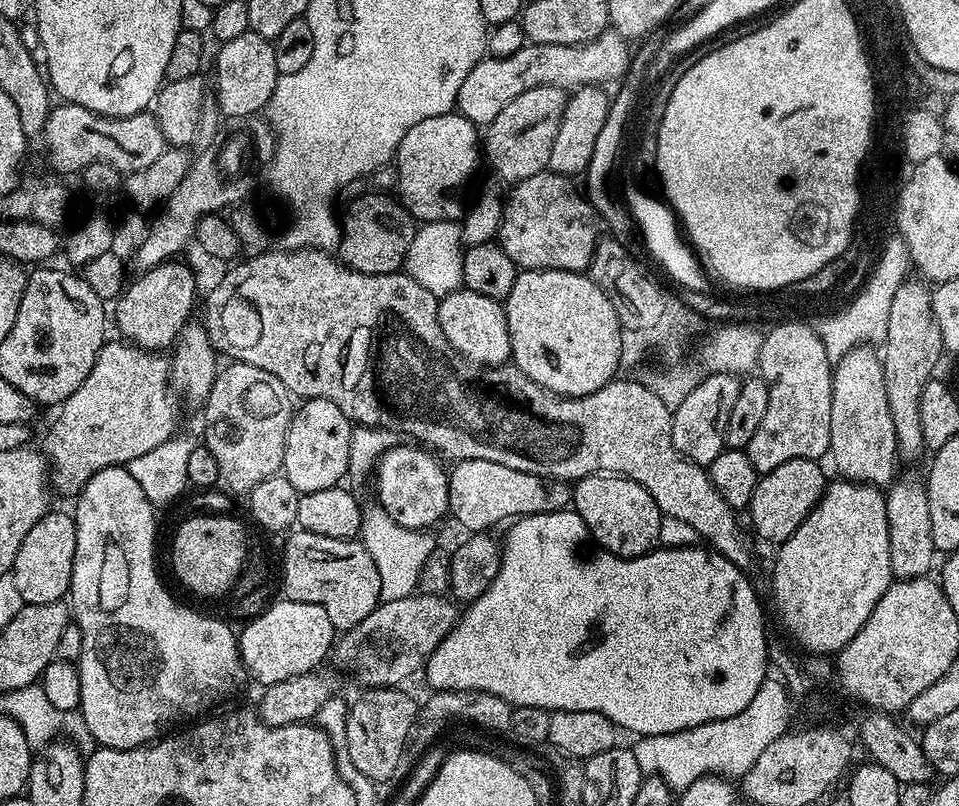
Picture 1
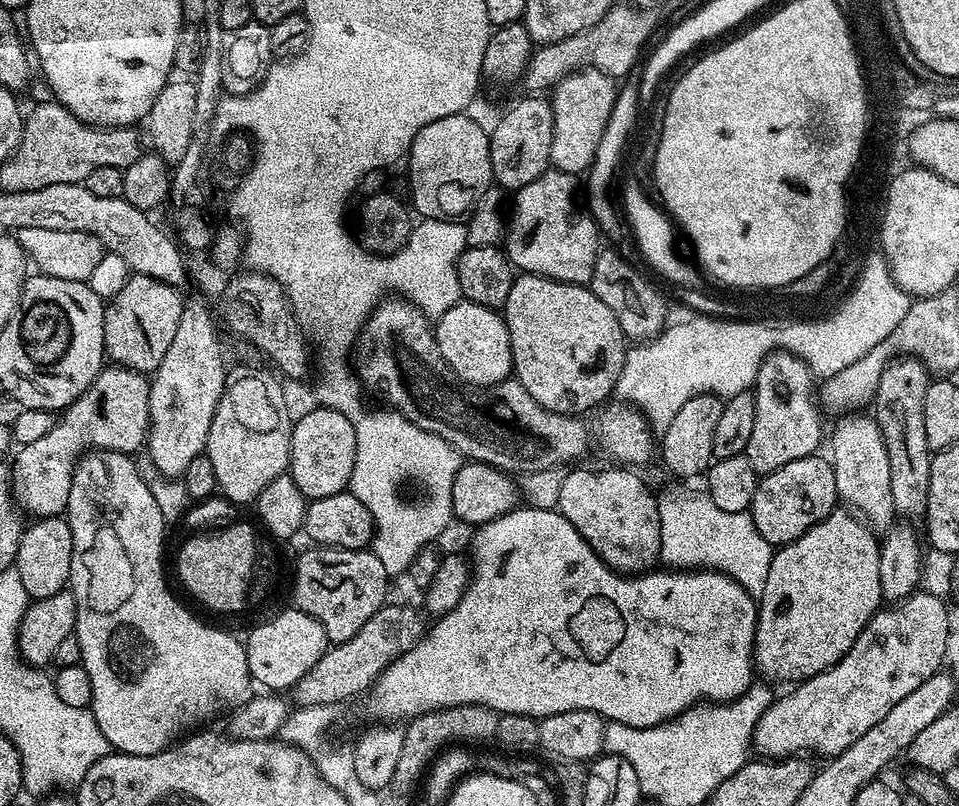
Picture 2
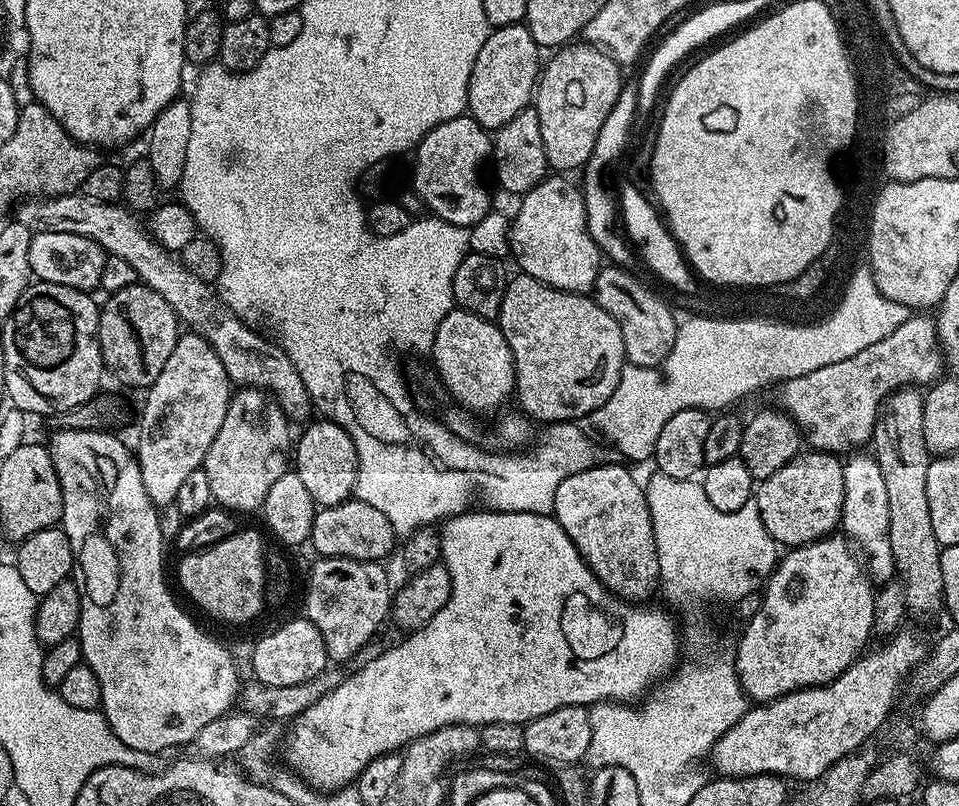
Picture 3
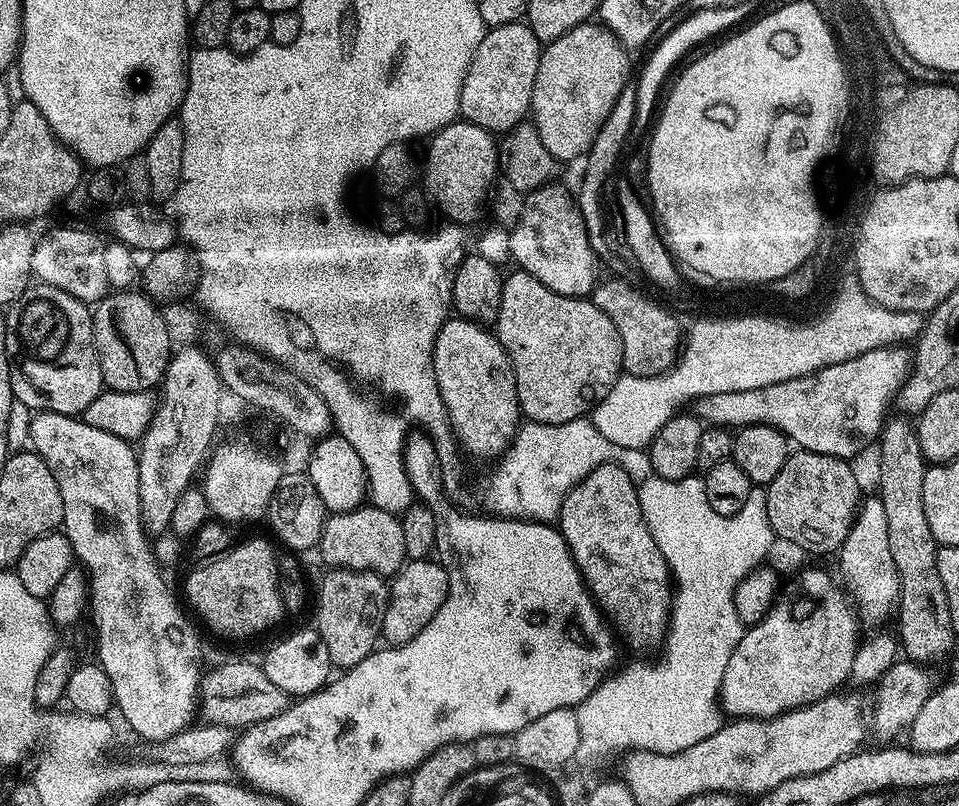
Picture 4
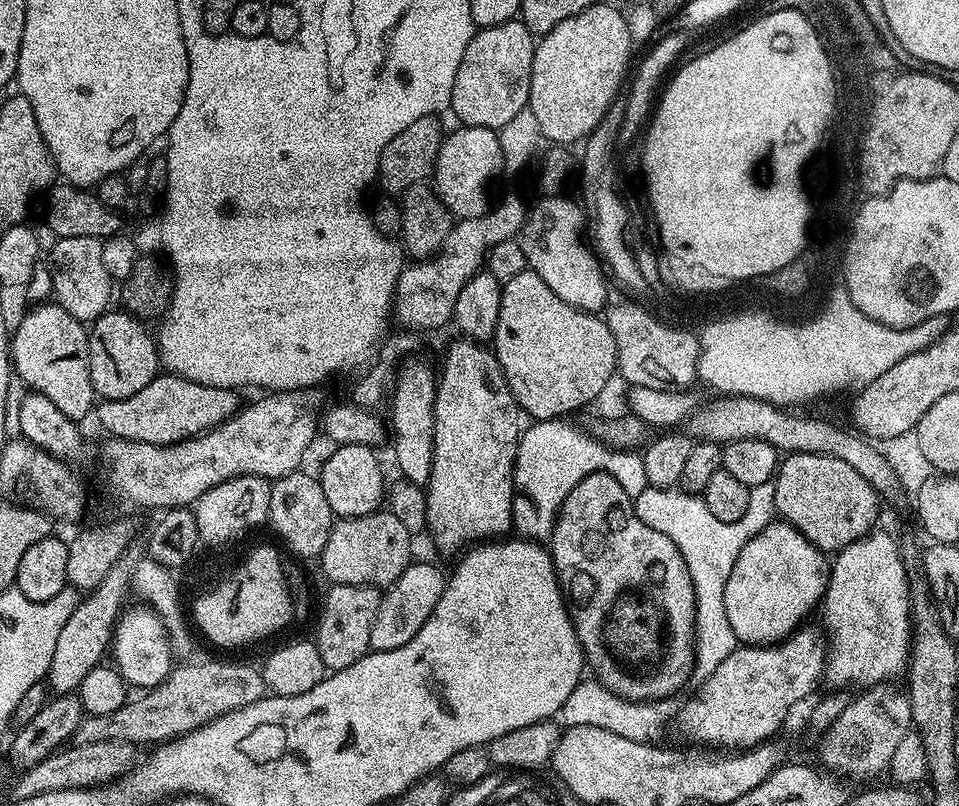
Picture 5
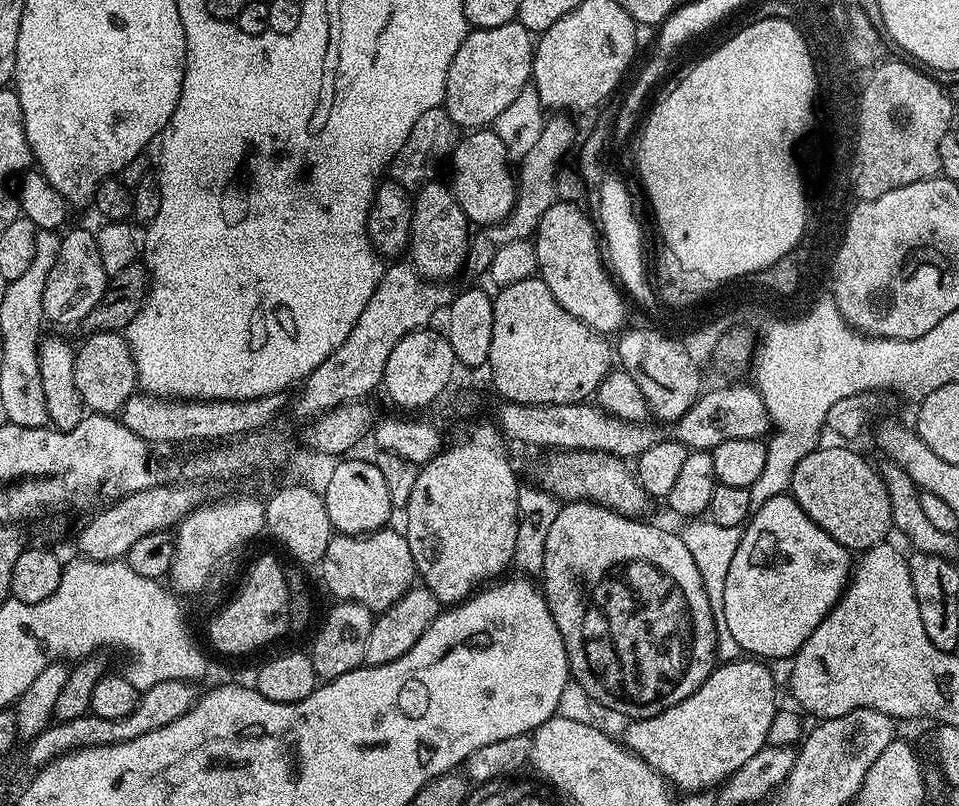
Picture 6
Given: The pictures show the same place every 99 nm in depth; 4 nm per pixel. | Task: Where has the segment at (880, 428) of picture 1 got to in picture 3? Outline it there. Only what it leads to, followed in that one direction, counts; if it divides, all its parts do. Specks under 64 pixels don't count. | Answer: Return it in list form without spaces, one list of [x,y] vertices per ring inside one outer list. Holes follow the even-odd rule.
[[[852,454],[843,461],[844,509],[840,522],[847,539],[854,542],[862,553],[862,563],[869,577],[876,582],[888,582],[897,571],[894,550],[890,550],[890,506],[886,502],[886,482],[875,455],[860,455],[864,454]]]

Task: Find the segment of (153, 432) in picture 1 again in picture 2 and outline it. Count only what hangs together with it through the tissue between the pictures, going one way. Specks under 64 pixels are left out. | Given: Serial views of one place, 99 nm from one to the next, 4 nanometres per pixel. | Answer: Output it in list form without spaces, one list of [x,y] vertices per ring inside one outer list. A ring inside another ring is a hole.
[[[108,366],[96,375],[96,381],[72,404],[63,409],[62,419],[42,438],[23,445],[19,449],[16,461],[11,461],[10,475],[13,480],[14,500],[21,509],[33,512],[33,517],[60,516],[68,507],[72,473],[76,470],[77,459],[74,454],[80,446],[85,448],[103,448],[105,451],[136,454],[145,447],[149,433],[150,392],[149,377],[143,372],[133,372],[131,368]]]

